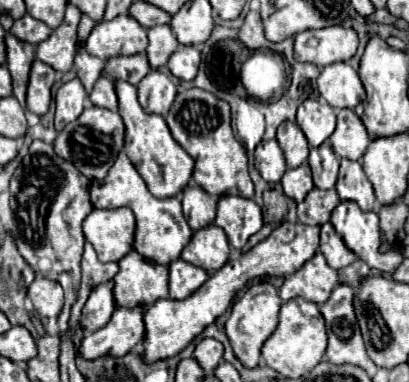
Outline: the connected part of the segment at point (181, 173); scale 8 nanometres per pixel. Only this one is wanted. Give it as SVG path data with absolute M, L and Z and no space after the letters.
M118 80L116 82L116 94L120 102L120 116L126 124L126 144L124 152L134 164L134 168L140 172L144 182L148 184L148 190L156 198L174 198L178 196L190 182L194 172L194 160L176 144L172 134L168 132L168 126L162 116L148 116L136 98L136 88L128 82Z

